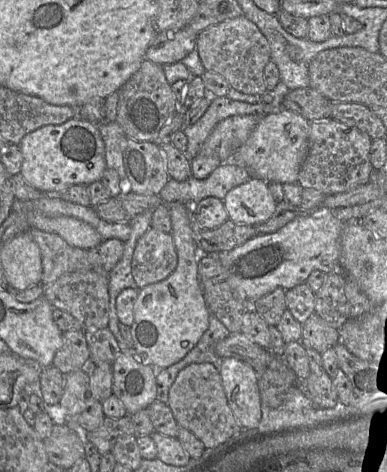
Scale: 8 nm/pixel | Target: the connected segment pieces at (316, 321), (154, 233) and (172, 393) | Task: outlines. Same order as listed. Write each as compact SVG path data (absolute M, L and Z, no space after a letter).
M313 313L302 327L301 343L305 348L312 348L322 354L339 343L339 329L329 325L316 313Z
M150 227L138 240L131 271L138 289L167 278L177 266L177 253L170 233Z
M210 363L182 368L169 389L167 404L178 425L190 430L206 448L218 446L243 430L227 402L219 370Z

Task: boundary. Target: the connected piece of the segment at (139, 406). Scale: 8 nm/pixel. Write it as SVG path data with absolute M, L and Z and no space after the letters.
M121 351L112 364L113 366L113 395L124 404L128 415L146 409L157 398L157 369L142 363L134 353Z

